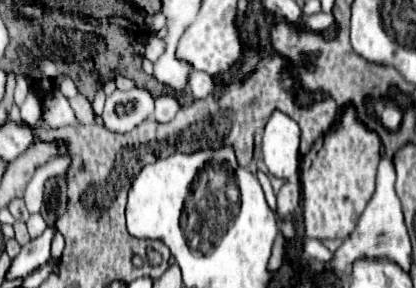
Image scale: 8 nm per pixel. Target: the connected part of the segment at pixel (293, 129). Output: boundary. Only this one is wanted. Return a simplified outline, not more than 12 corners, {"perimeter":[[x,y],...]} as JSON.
{"perimeter":[[272,113],[262,157],[274,177],[292,181],[300,165],[300,127]]}

